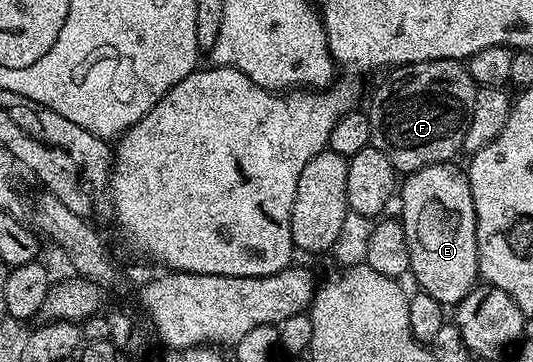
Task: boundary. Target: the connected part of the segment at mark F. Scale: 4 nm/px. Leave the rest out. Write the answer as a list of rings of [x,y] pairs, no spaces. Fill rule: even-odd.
[[[427,60],[393,67],[385,76],[388,77],[372,96],[372,105],[367,105],[366,108],[371,147],[382,150],[382,154],[390,158],[400,174],[416,172],[422,166],[451,161],[452,155],[456,151],[459,153],[464,147],[464,135],[468,133],[468,123],[474,110],[474,94],[478,87],[467,67],[459,60]]]

